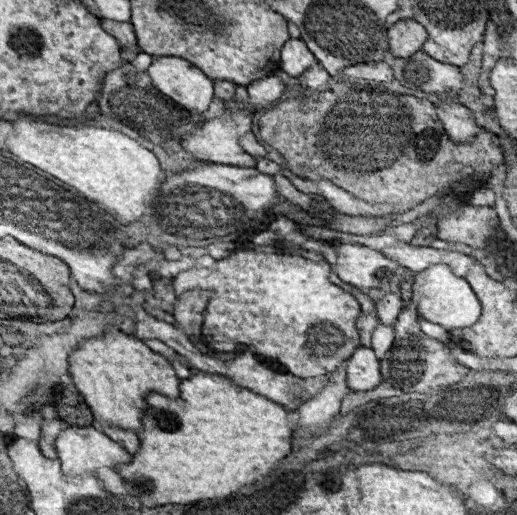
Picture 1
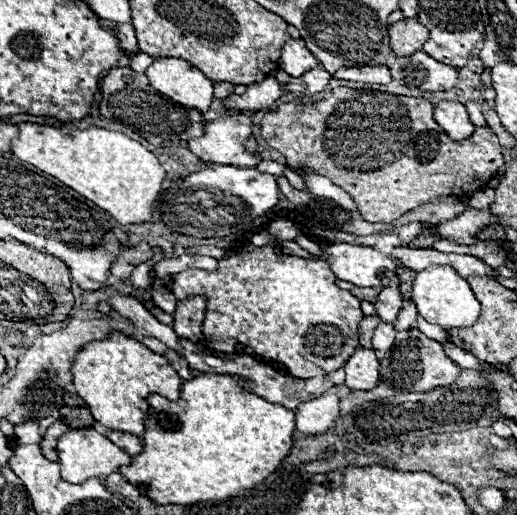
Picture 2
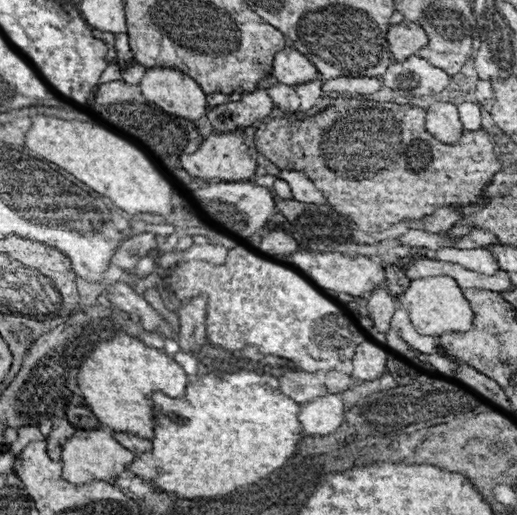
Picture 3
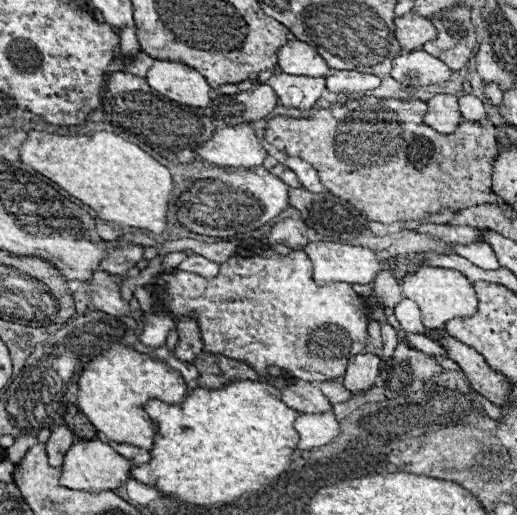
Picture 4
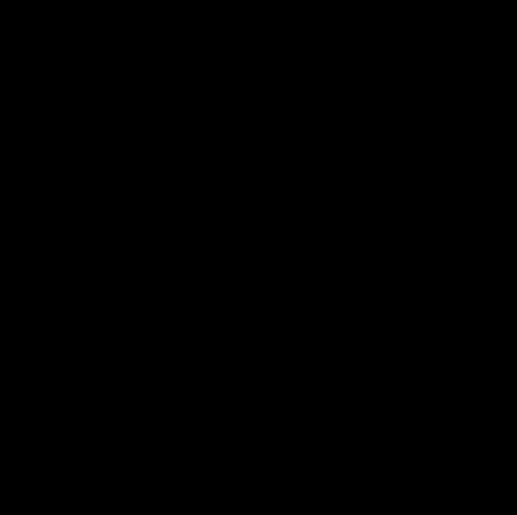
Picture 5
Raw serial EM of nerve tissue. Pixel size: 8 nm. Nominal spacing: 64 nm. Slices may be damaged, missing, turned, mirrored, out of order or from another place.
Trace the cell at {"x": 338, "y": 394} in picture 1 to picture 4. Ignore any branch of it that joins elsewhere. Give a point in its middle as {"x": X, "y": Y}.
{"x": 316, "y": 430}

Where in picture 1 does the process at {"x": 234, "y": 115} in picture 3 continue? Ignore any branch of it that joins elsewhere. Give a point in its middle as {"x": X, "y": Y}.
{"x": 264, "y": 91}

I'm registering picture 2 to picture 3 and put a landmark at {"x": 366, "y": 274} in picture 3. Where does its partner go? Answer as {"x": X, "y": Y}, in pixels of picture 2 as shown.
{"x": 373, "y": 264}

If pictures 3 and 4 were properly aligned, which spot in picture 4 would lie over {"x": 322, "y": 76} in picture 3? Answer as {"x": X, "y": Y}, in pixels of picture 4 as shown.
{"x": 328, "y": 68}

